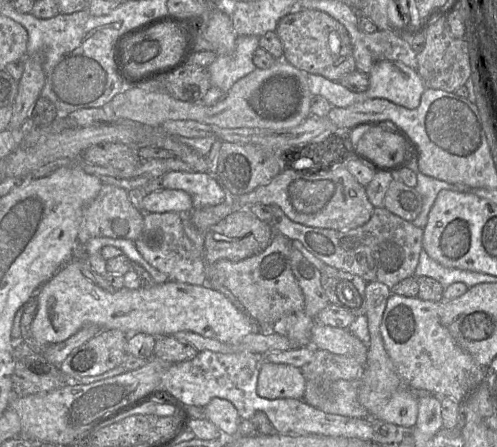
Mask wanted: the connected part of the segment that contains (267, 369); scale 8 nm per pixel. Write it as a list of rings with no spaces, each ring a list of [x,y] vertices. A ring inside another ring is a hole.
[[[265,361],[258,376],[257,394],[269,400],[302,400],[305,385],[301,369]]]

